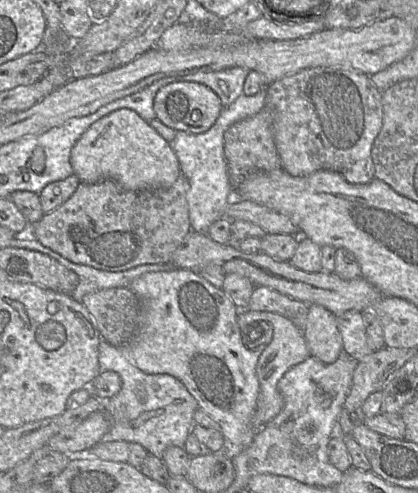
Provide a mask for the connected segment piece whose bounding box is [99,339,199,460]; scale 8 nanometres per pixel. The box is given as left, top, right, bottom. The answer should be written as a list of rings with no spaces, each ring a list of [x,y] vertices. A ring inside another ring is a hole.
[[[102,339],[99,343],[99,366],[101,370],[118,373],[122,380],[121,389],[116,395],[101,400],[102,408],[110,415],[111,426],[100,442],[139,443],[148,453],[161,460],[168,447],[184,447],[196,424],[194,413],[199,405],[180,380],[169,374],[144,373],[119,348]]]

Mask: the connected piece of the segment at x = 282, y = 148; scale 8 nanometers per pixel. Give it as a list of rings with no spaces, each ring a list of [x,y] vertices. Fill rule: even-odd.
[[[338,67],[306,68],[268,84],[266,86],[265,108],[270,111],[273,118],[274,141],[282,169],[289,175],[303,177],[320,170],[328,170],[341,174],[346,181],[352,184],[365,184],[375,178],[371,153],[374,141],[382,129],[383,107],[382,92],[372,83],[370,76],[353,69],[342,69]]]

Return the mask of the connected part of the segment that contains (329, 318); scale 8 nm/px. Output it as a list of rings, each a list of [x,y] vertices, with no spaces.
[[[309,305],[303,335],[310,356],[323,363],[334,363],[343,350],[337,317],[321,305]]]

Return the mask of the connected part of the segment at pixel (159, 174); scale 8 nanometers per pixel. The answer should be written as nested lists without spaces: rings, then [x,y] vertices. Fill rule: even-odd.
[[[128,108],[115,110],[90,125],[72,147],[70,163],[80,182],[113,180],[133,191],[166,190],[181,175],[179,161],[170,143]]]

